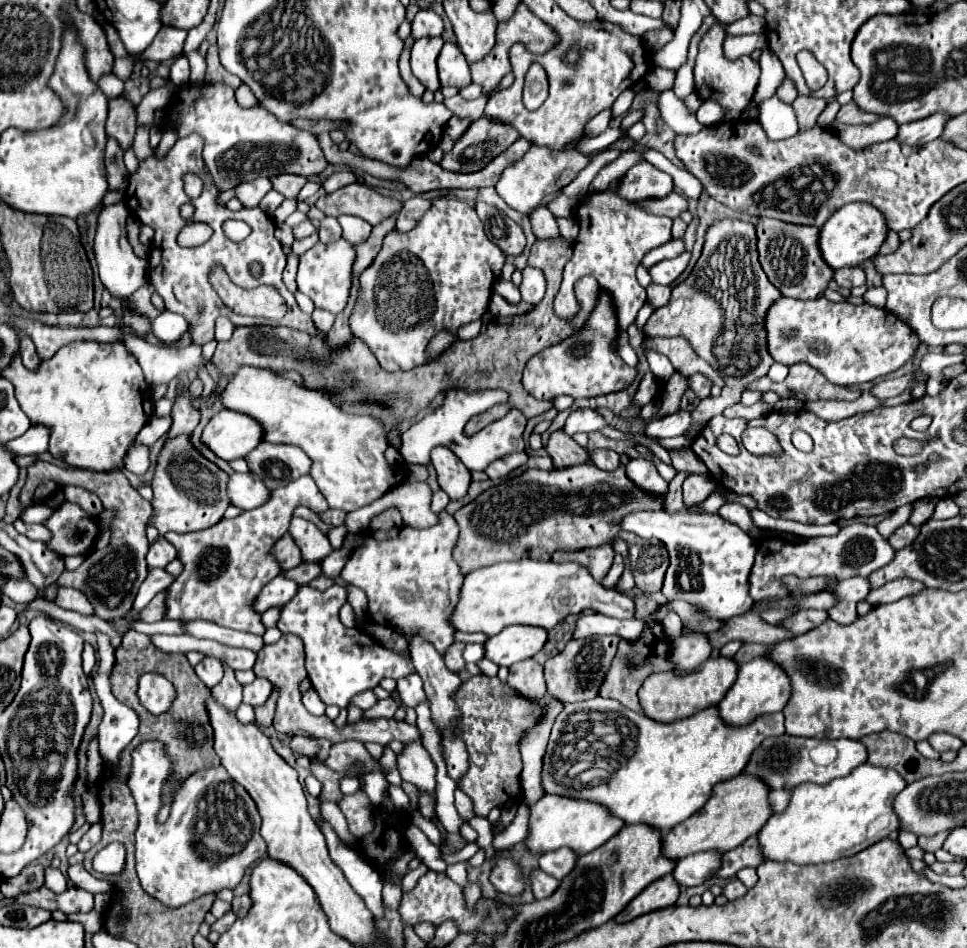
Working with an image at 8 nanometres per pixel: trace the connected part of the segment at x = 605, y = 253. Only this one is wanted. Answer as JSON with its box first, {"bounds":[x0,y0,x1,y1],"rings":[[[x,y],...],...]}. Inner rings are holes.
{"bounds":[562,187,672,335],"rings":[[[610,187],[602,193],[588,195],[584,201],[580,201],[576,211],[576,221],[580,225],[580,233],[574,241],[574,255],[564,267],[564,281],[562,289],[572,289],[572,285],[584,277],[592,275],[600,283],[600,287],[606,287],[614,293],[614,303],[618,307],[618,323],[620,333],[626,335],[628,327],[636,321],[636,315],[640,307],[646,303],[646,289],[640,287],[636,281],[636,267],[640,265],[640,259],[646,251],[652,247],[658,247],[672,239],[672,219],[670,217],[658,217],[650,215],[642,209],[638,209],[634,203],[614,197],[610,193]]]}

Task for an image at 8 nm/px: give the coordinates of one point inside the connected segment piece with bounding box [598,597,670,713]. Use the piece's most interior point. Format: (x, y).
(635, 661)

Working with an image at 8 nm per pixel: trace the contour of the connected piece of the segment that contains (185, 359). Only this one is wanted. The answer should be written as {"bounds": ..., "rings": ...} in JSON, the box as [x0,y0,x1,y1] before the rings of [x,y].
{"bounds":[124,335,202,387],"rings":[[[124,335],[124,347],[136,357],[144,371],[148,385],[156,387],[170,379],[184,375],[190,369],[198,369],[202,363],[202,347],[190,345],[186,349],[168,349],[150,345],[140,337]]]}

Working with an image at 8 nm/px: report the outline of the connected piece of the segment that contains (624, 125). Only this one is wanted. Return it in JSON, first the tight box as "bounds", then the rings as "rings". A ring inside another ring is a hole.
{"bounds":[620,109,645,137],"rings":[[[639,109],[639,110],[634,110],[632,112],[629,112],[622,120],[620,128],[622,129],[622,137],[627,135],[627,130],[637,121],[639,121],[643,114],[644,114],[645,109]]]}

